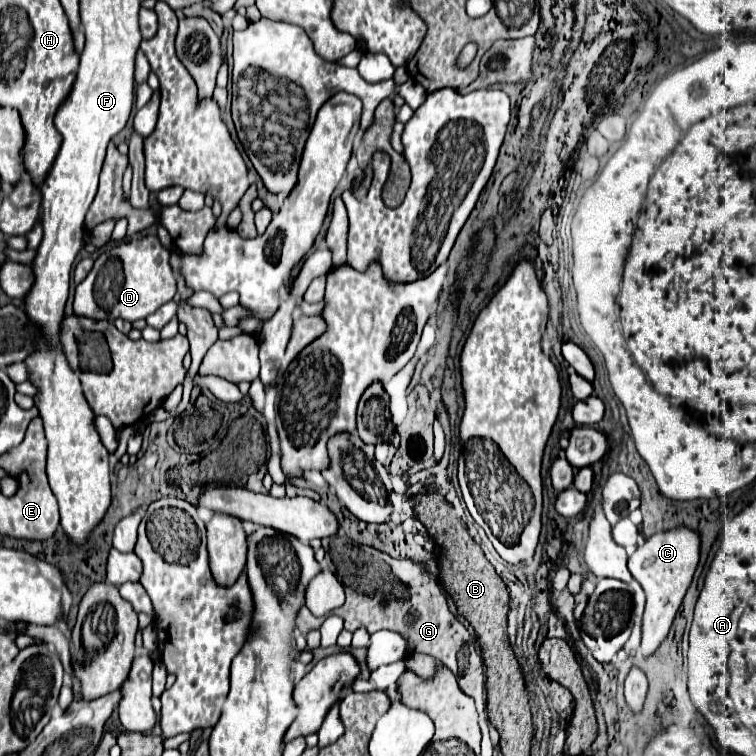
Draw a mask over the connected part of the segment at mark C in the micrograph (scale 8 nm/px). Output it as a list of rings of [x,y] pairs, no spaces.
[[[688,526],[656,532],[654,536],[646,538],[644,544],[640,544],[636,552],[628,558],[630,574],[640,582],[640,586],[646,592],[646,612],[644,612],[644,626],[642,626],[644,656],[650,656],[652,652],[656,652],[656,648],[670,632],[672,620],[692,582],[698,562],[700,562],[700,534]]]

